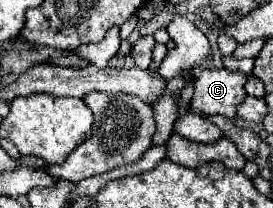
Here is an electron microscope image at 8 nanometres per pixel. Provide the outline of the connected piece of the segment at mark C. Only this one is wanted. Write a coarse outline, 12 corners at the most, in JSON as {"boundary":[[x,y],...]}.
{"boundary":[[225,67],[195,79],[193,109],[233,119],[247,77]]}

